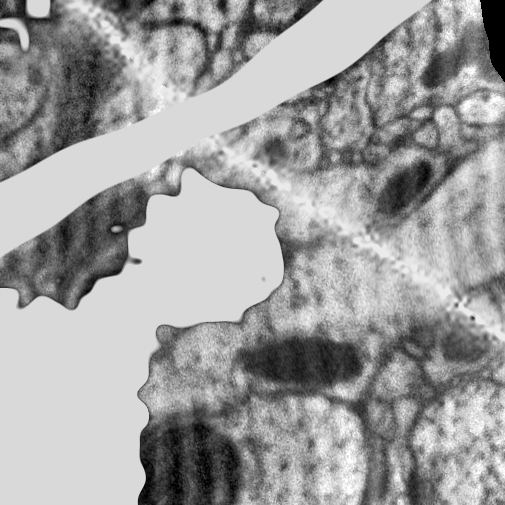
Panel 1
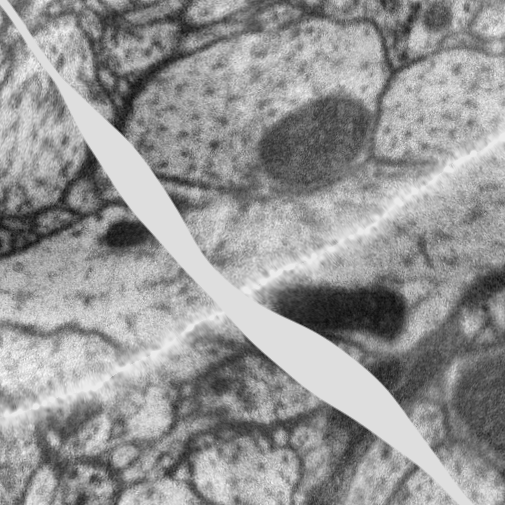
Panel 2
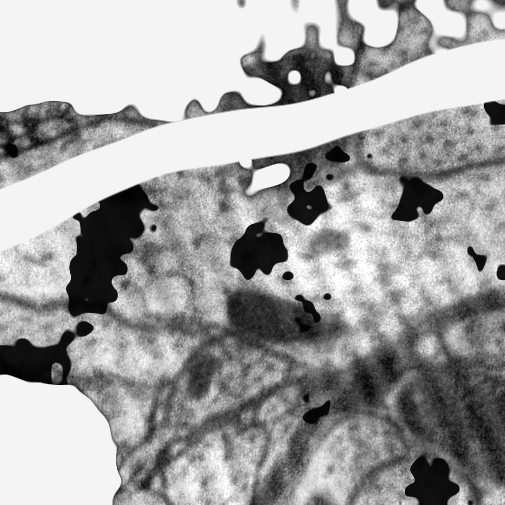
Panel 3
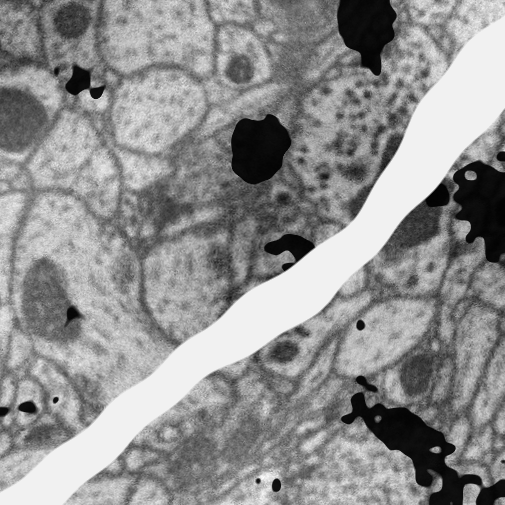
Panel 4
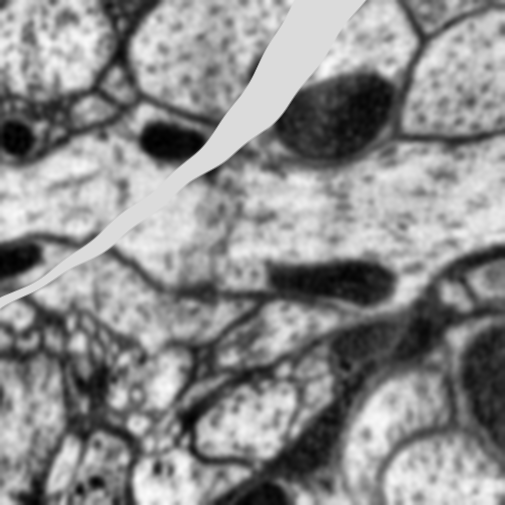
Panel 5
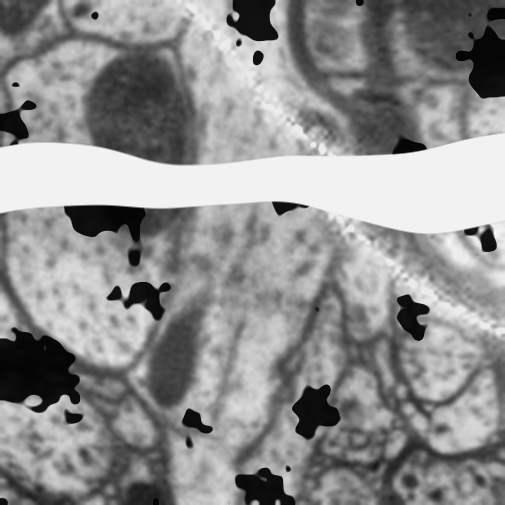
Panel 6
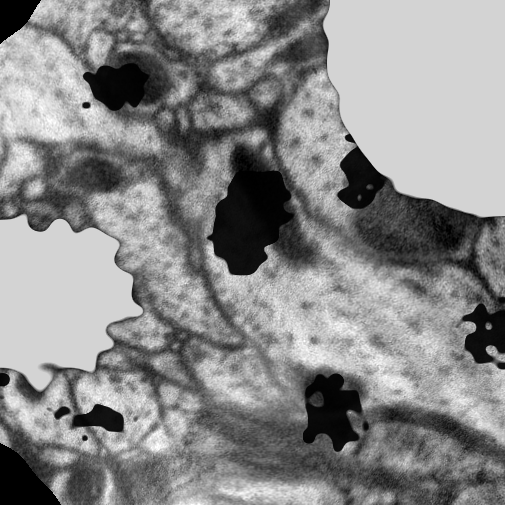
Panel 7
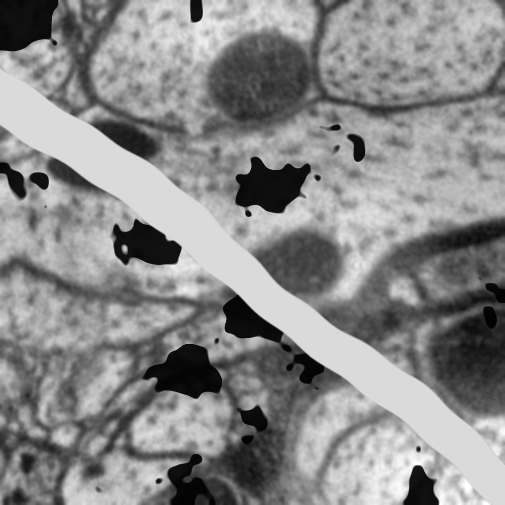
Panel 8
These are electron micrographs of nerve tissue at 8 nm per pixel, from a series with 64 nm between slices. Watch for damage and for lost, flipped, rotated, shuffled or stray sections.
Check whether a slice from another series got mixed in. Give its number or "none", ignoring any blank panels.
4

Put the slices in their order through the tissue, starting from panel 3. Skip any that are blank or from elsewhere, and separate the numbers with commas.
3, 2, 5, 8, 6, 1, 7

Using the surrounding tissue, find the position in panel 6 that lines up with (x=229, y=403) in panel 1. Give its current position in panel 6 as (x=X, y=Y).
(x=181, y=248)

